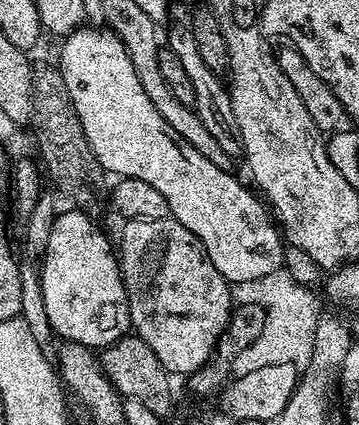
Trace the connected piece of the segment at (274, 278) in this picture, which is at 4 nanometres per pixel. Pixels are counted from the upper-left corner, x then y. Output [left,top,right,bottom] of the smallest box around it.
[229,268,321,378]

